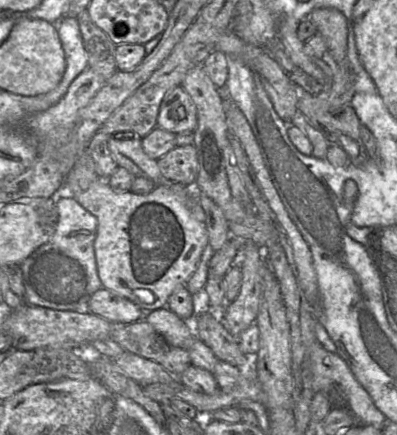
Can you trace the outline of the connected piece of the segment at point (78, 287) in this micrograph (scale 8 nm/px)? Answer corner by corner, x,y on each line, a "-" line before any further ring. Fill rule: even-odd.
71,195
57,197
56,205
58,222
54,234
47,243
38,247
19,264
25,286
25,304
53,310
86,313
89,312
88,305
92,294
102,288
102,283
97,273
94,253
94,241
98,226
97,218
71,197

